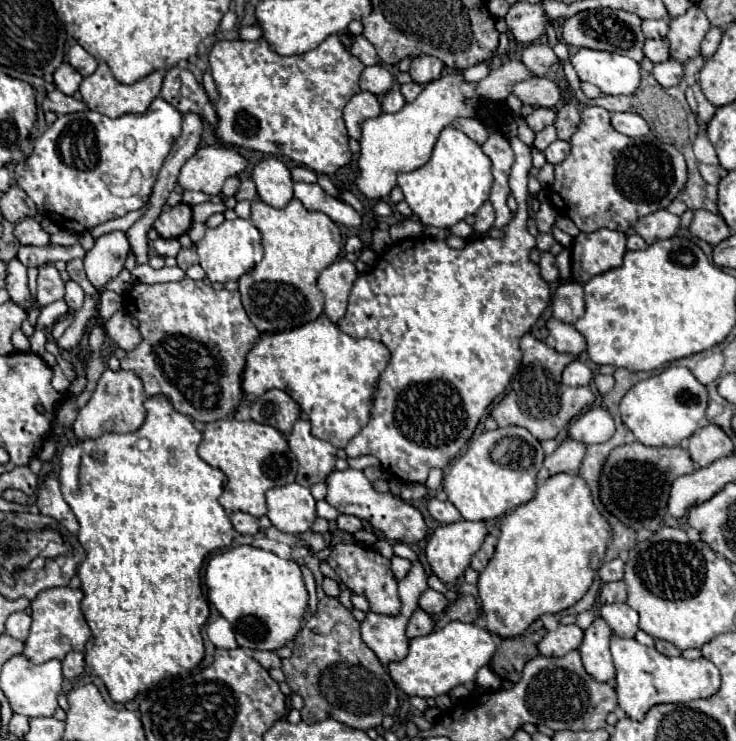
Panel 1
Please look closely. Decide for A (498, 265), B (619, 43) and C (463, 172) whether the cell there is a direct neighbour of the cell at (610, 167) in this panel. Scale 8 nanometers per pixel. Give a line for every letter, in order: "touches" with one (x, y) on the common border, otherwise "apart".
A: apart
B: apart
C: apart

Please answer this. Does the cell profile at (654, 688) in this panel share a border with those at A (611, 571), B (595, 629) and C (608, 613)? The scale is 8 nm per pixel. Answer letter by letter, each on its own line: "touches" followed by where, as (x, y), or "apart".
A: apart
B: touches (612, 658)
C: touches (622, 637)

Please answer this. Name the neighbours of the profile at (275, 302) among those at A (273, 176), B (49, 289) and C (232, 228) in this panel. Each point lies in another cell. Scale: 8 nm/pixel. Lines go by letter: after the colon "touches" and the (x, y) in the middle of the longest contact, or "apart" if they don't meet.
A: touches (272, 206)
B: apart
C: touches (262, 247)

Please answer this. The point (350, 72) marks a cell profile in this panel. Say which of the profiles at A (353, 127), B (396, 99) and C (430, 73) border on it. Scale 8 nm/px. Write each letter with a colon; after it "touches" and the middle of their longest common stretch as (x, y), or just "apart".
A: touches (342, 114)
B: apart
C: apart

